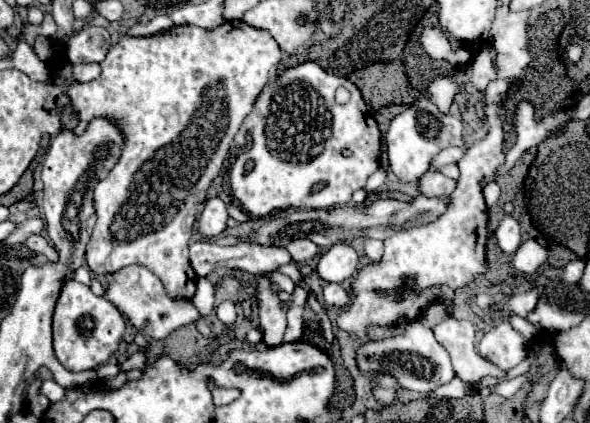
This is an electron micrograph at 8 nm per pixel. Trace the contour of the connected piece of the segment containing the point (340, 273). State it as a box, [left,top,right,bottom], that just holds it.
[315,243,359,283]

